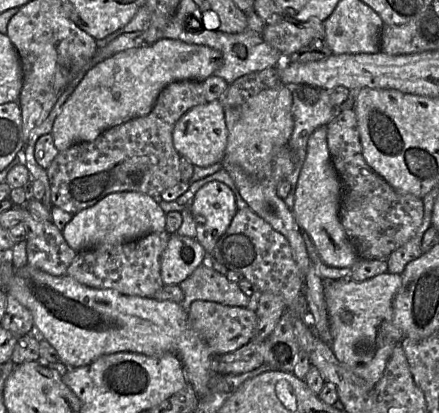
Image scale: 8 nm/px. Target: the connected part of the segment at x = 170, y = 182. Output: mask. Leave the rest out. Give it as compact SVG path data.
M195 80L172 82L159 93L149 114L112 127L100 134L94 141L76 143L59 152L46 169L52 205L76 214L115 192L136 191L155 199L160 198L164 190L182 181L179 169L180 155L173 146L173 128L188 110L204 103L206 99L203 82Z

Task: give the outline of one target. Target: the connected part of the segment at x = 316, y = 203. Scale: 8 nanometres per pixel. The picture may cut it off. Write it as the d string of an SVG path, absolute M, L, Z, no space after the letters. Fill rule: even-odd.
M316 129L308 140L306 159L295 191L294 217L312 240L323 263L334 268L351 268L361 258L347 236L339 217L341 181L334 169L327 145L327 129Z

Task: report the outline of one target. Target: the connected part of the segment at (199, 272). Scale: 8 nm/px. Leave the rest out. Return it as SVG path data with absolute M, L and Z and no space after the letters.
M203 262L179 286L184 293L180 303L189 312L190 305L197 300L211 301L228 306L247 307L249 297L238 283L231 282L226 275L215 271L209 262Z

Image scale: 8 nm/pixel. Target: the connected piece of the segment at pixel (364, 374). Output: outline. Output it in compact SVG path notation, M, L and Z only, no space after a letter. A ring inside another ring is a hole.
M385 272L362 282L351 279L324 281L333 354L339 362L375 387L394 347L404 337L393 320L393 300L401 287L402 276Z

